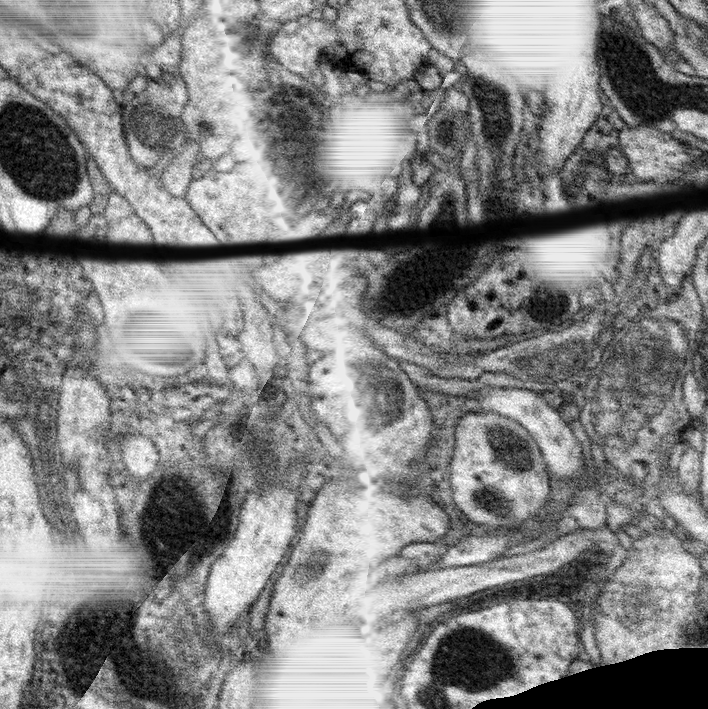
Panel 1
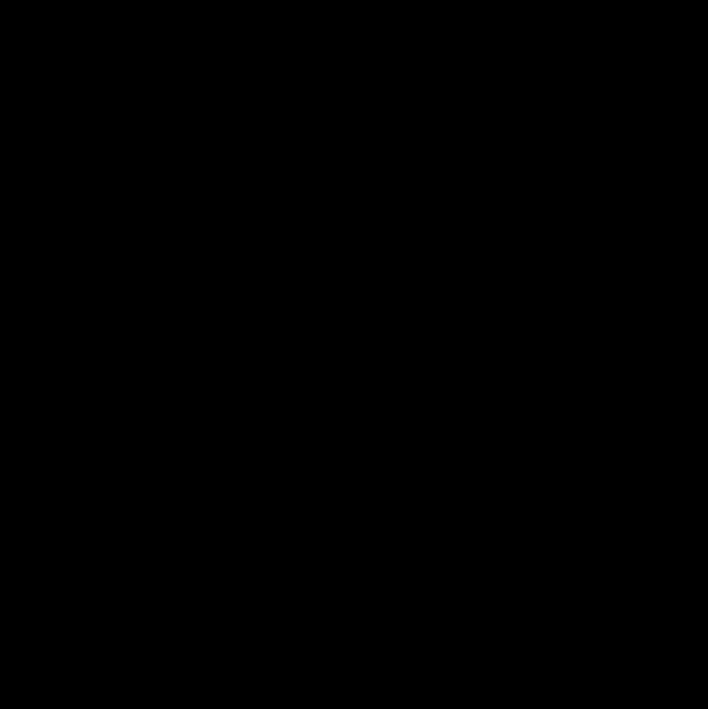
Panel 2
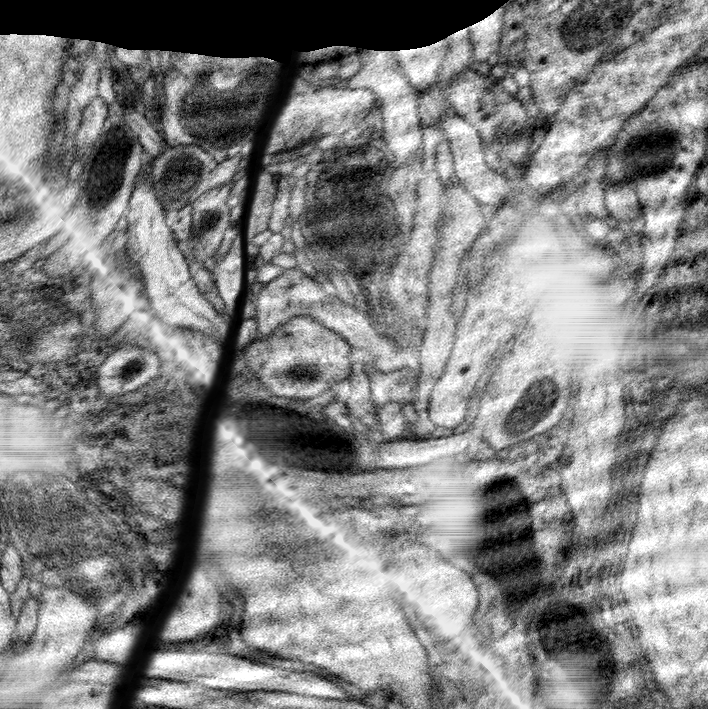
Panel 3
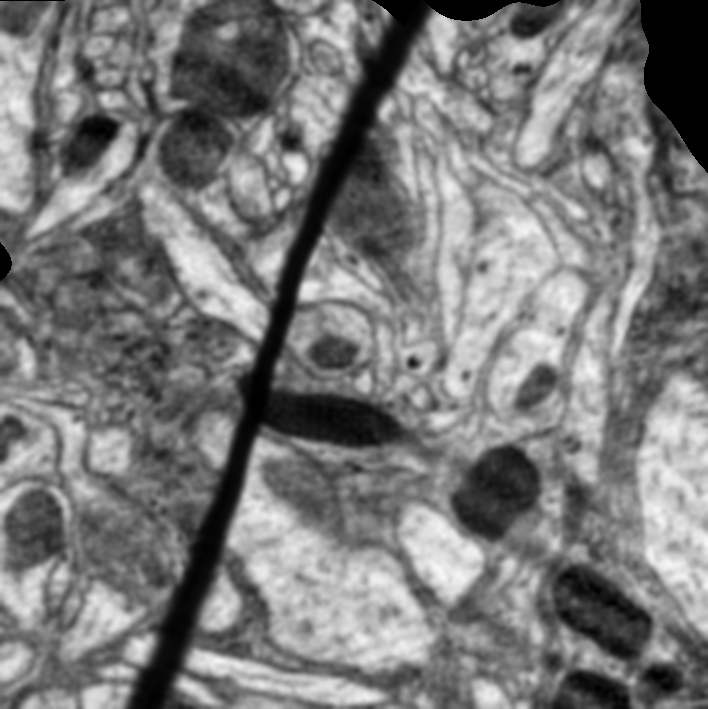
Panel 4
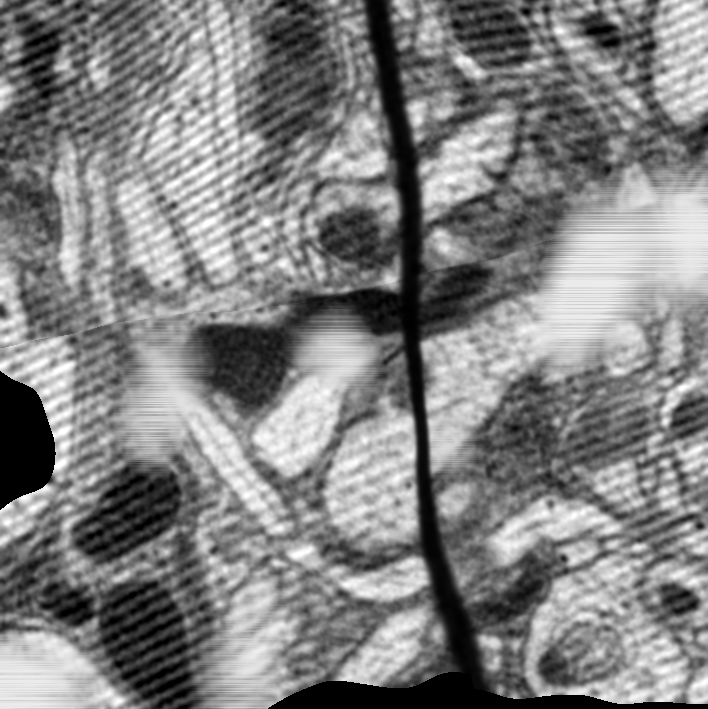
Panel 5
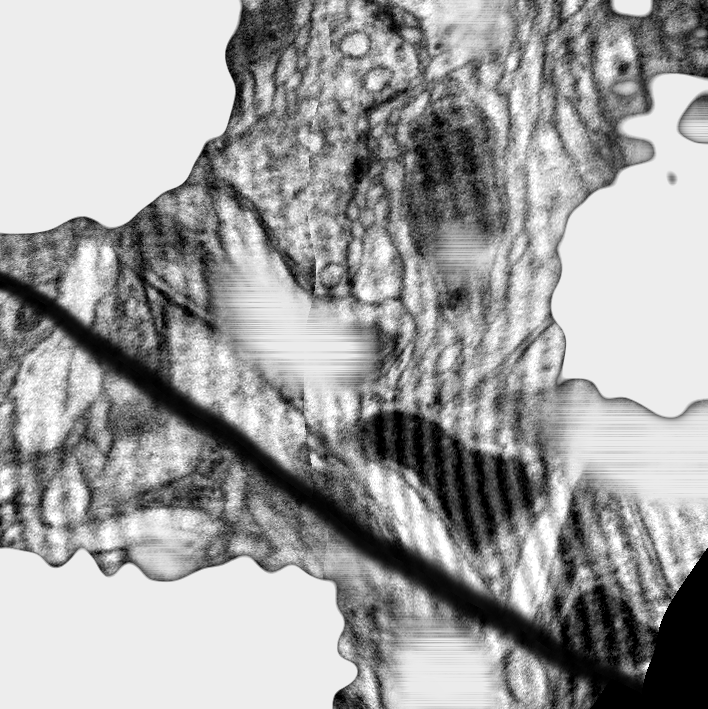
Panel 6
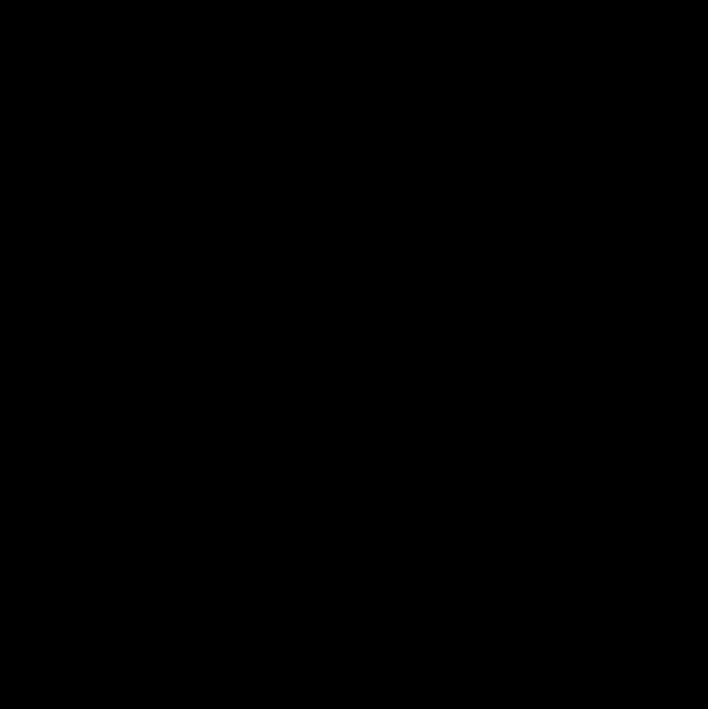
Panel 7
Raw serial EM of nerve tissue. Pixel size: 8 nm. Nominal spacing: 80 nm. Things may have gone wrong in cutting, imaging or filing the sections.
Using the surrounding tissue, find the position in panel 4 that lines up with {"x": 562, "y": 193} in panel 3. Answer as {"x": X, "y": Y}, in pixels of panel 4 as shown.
{"x": 541, "y": 181}

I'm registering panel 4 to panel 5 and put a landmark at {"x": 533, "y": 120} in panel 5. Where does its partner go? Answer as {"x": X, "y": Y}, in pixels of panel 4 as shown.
{"x": 160, "y": 236}

